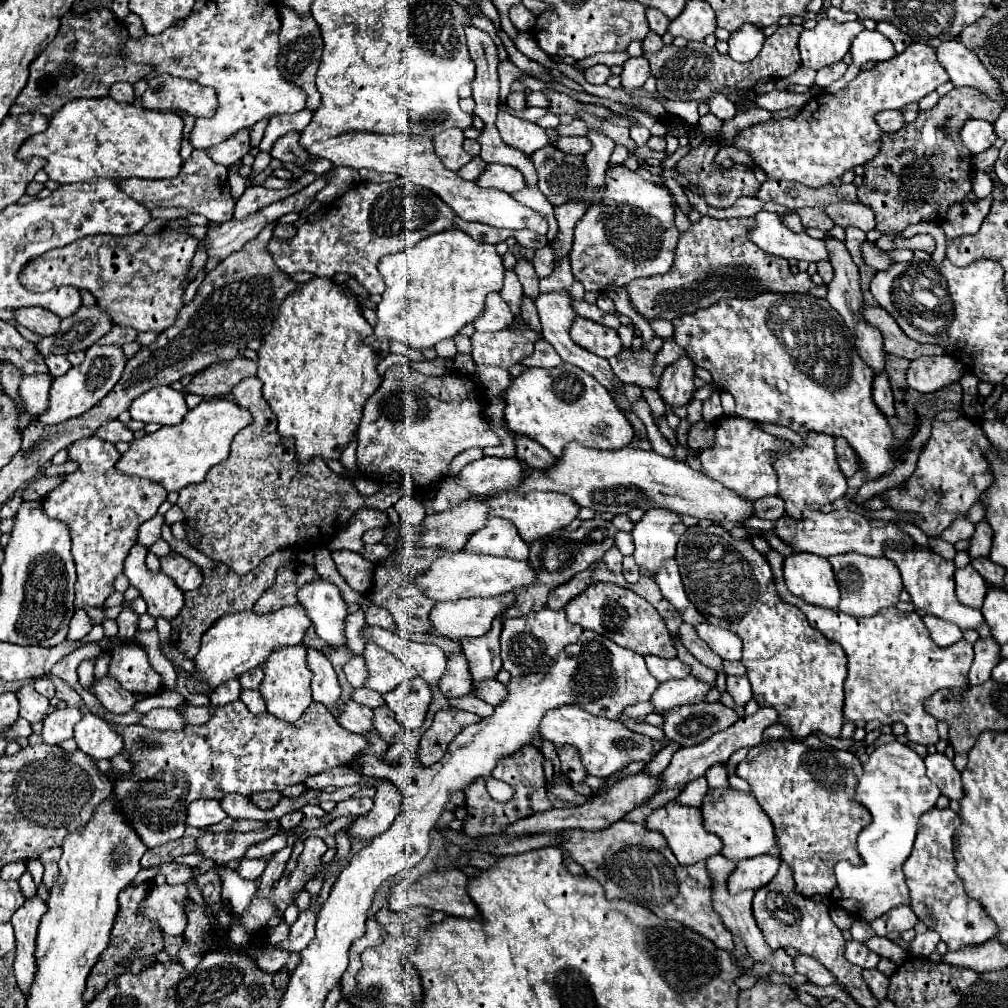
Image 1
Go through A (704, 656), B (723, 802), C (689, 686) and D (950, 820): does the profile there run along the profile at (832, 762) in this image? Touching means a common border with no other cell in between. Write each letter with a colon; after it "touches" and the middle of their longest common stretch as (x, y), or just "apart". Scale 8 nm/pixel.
A: apart
B: touches (767, 816)
C: apart
D: apart

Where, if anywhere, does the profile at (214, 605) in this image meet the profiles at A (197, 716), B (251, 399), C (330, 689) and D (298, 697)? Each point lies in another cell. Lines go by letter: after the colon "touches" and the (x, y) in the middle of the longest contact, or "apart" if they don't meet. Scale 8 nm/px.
A: apart
B: touches (250, 570)
C: apart
D: apart

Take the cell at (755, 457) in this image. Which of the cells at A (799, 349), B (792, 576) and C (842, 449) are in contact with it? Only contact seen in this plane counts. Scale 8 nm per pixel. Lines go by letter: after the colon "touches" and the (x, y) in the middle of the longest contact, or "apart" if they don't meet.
A: touches (747, 418)
B: apart
C: apart

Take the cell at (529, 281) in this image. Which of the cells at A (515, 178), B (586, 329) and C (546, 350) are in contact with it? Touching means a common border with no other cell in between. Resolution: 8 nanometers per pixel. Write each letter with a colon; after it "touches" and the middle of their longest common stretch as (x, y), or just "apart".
A: apart
B: apart
C: apart

